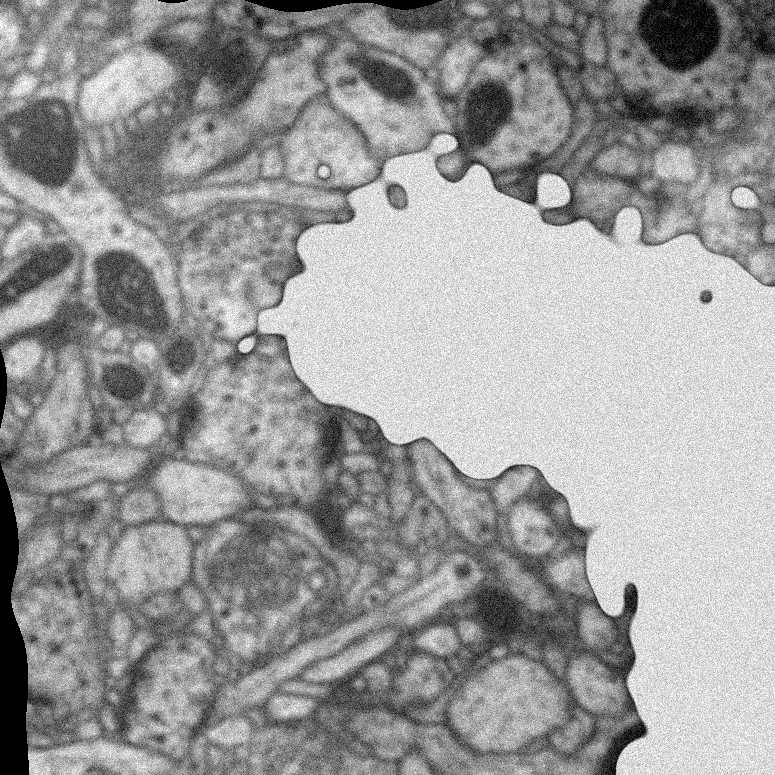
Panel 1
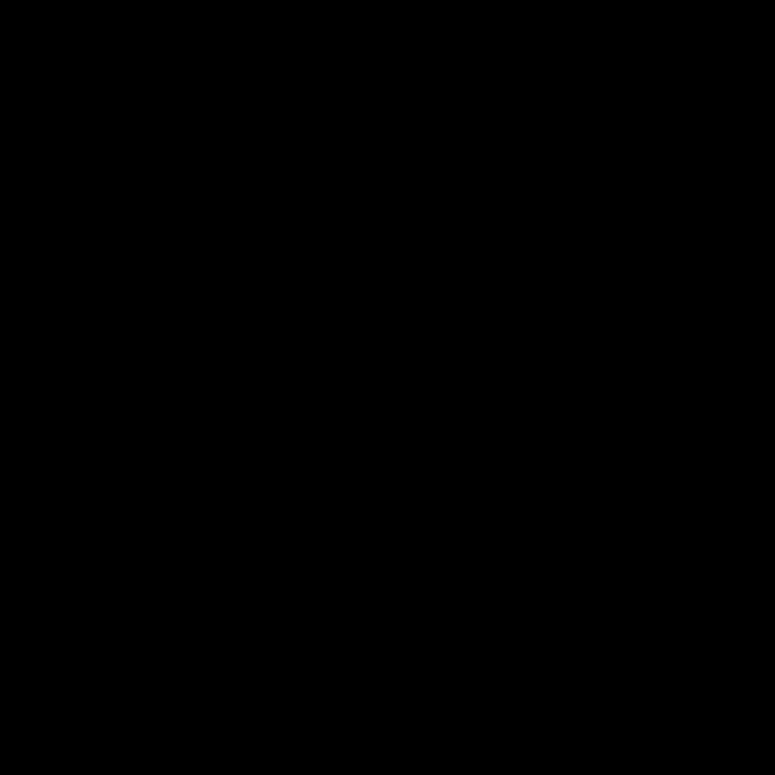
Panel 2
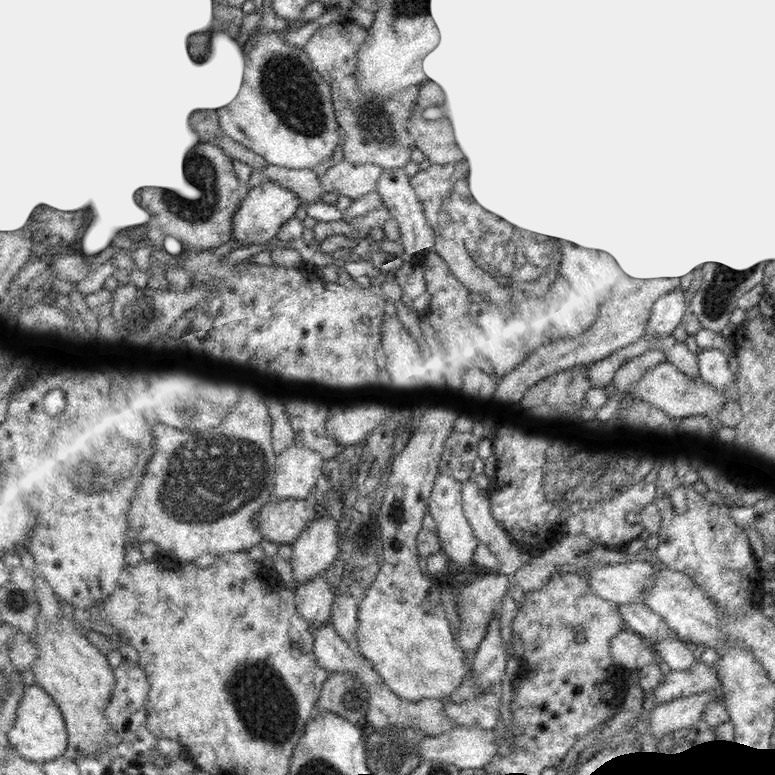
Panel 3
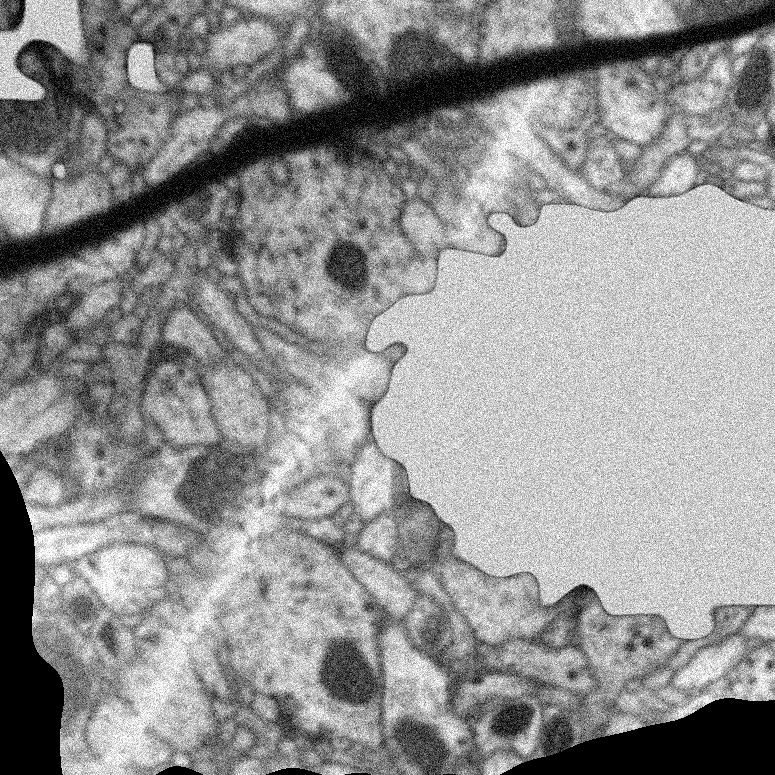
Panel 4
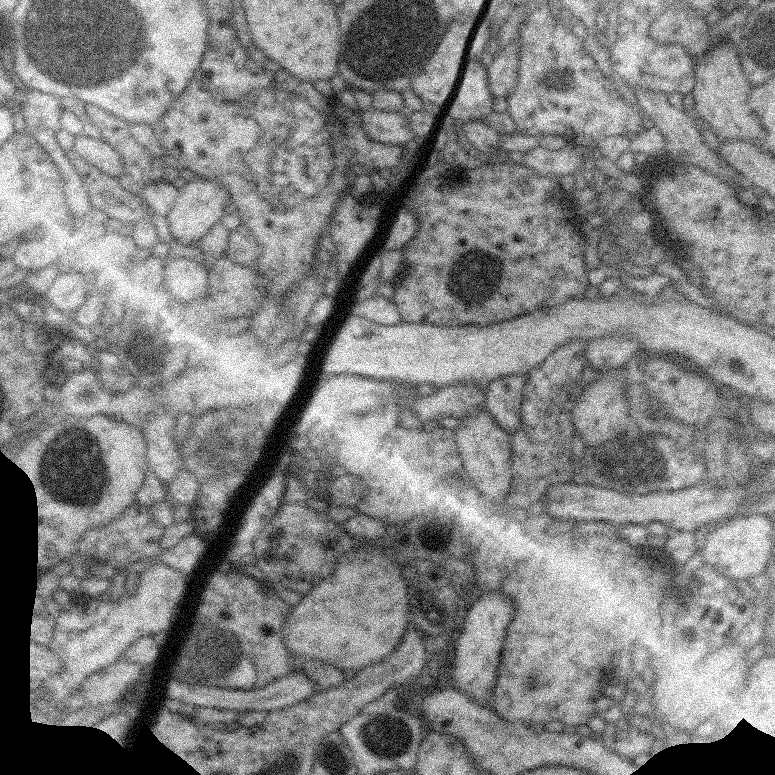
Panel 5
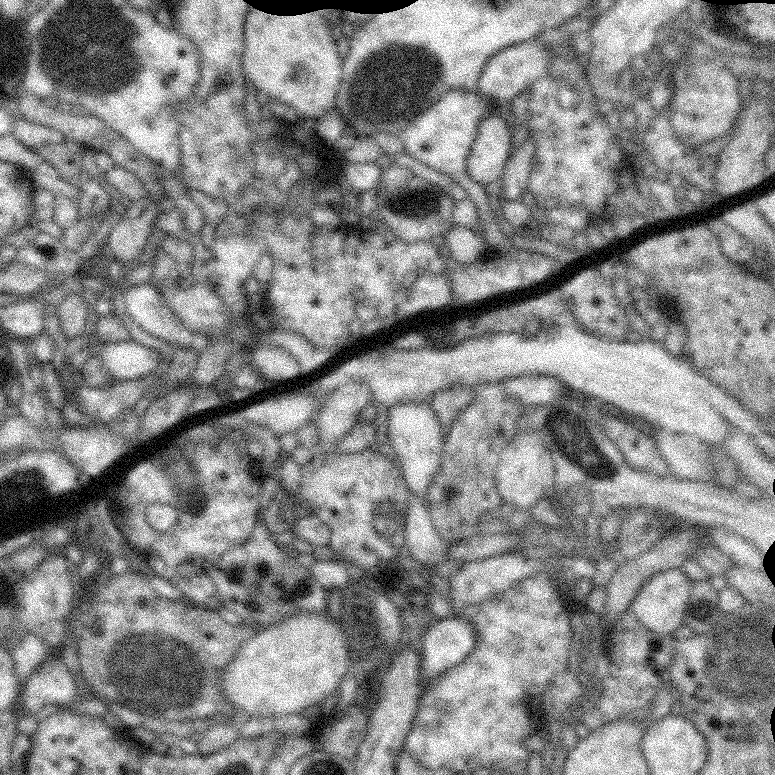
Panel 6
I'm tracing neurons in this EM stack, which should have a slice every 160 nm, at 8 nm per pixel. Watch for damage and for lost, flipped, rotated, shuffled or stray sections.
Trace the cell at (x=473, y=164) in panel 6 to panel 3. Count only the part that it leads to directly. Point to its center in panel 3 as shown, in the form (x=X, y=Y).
(x=269, y=207)

